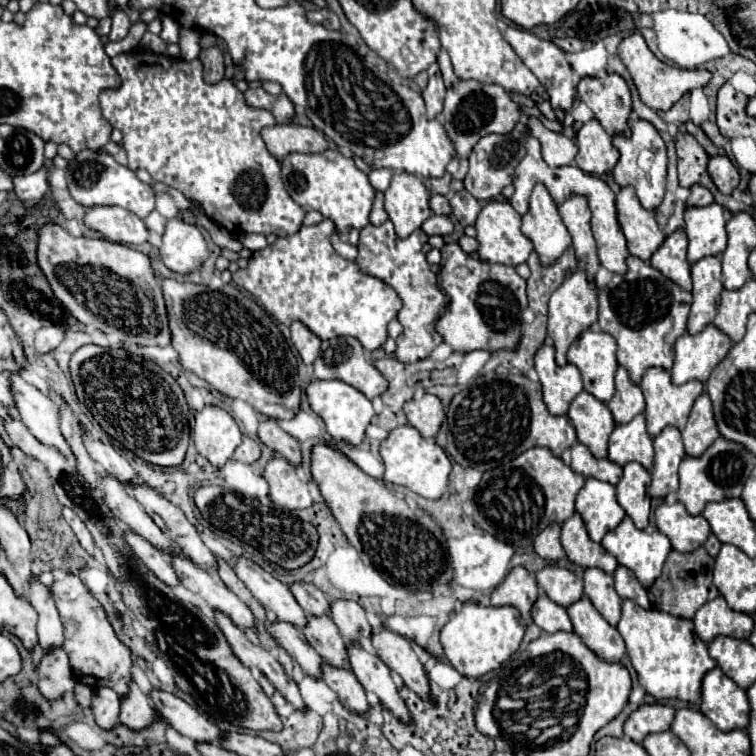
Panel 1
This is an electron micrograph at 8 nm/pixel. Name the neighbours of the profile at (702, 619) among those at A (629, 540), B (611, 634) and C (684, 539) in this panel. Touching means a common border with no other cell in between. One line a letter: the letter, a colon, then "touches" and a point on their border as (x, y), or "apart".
A: apart
B: apart
C: apart

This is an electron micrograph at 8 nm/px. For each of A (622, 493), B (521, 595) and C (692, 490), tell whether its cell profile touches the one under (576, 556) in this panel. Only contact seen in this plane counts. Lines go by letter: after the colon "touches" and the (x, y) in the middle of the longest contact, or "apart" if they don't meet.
A: apart
B: apart
C: apart

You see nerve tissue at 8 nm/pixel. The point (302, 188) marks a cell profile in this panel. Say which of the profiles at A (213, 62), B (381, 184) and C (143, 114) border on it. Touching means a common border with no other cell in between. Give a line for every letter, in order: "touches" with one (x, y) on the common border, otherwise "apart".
A: apart
B: touches (370, 182)
C: touches (287, 191)

